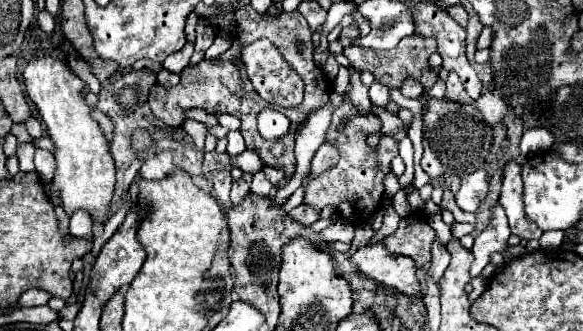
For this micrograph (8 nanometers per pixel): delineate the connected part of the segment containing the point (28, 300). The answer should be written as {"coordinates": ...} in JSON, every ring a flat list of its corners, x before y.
{"coordinates":[[27,290,25,294,19,296,17,308,21,308,21,306,39,306,39,304,47,304,49,298,51,298,51,296,49,296,49,294,43,294,41,290]]}

